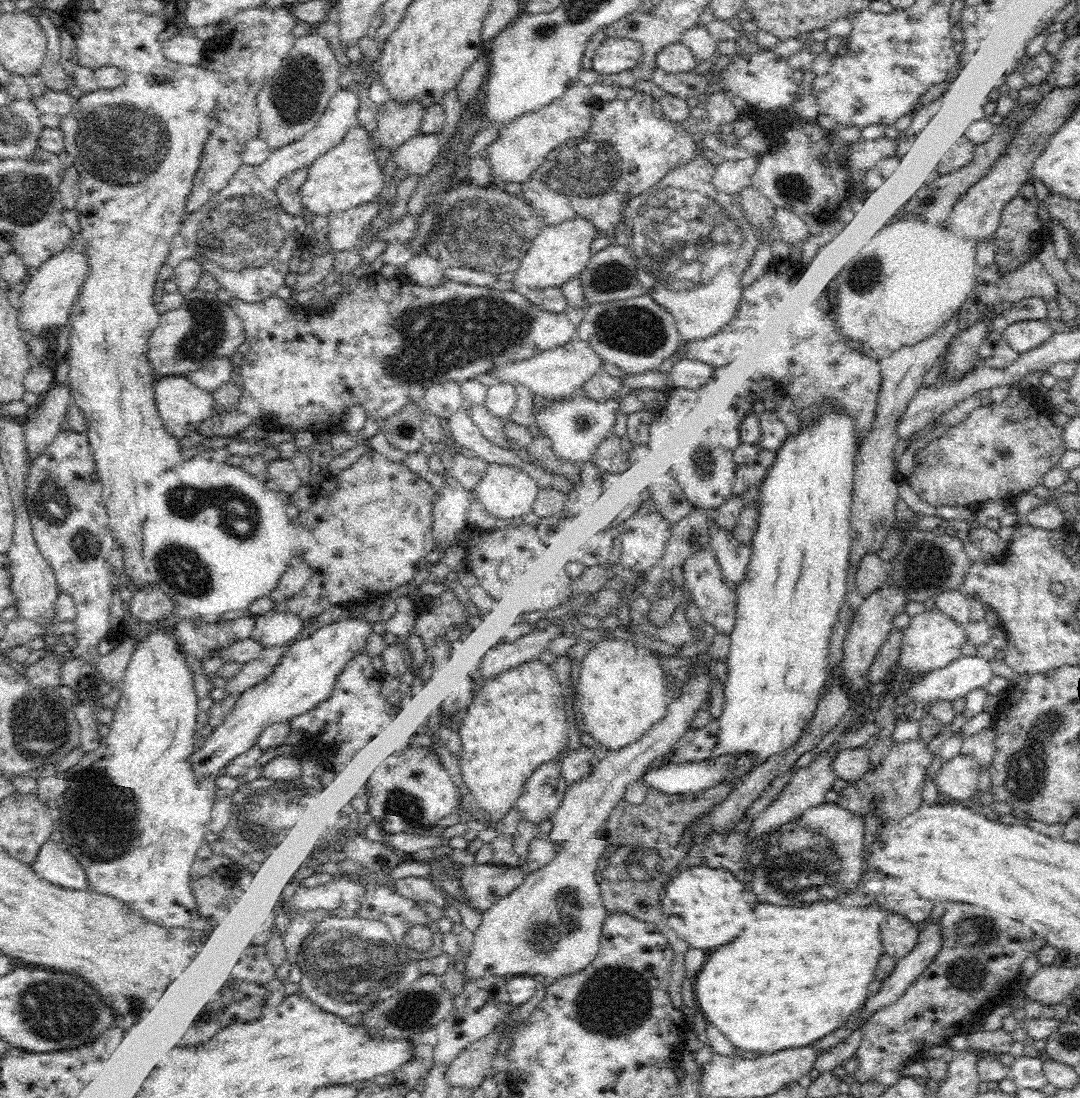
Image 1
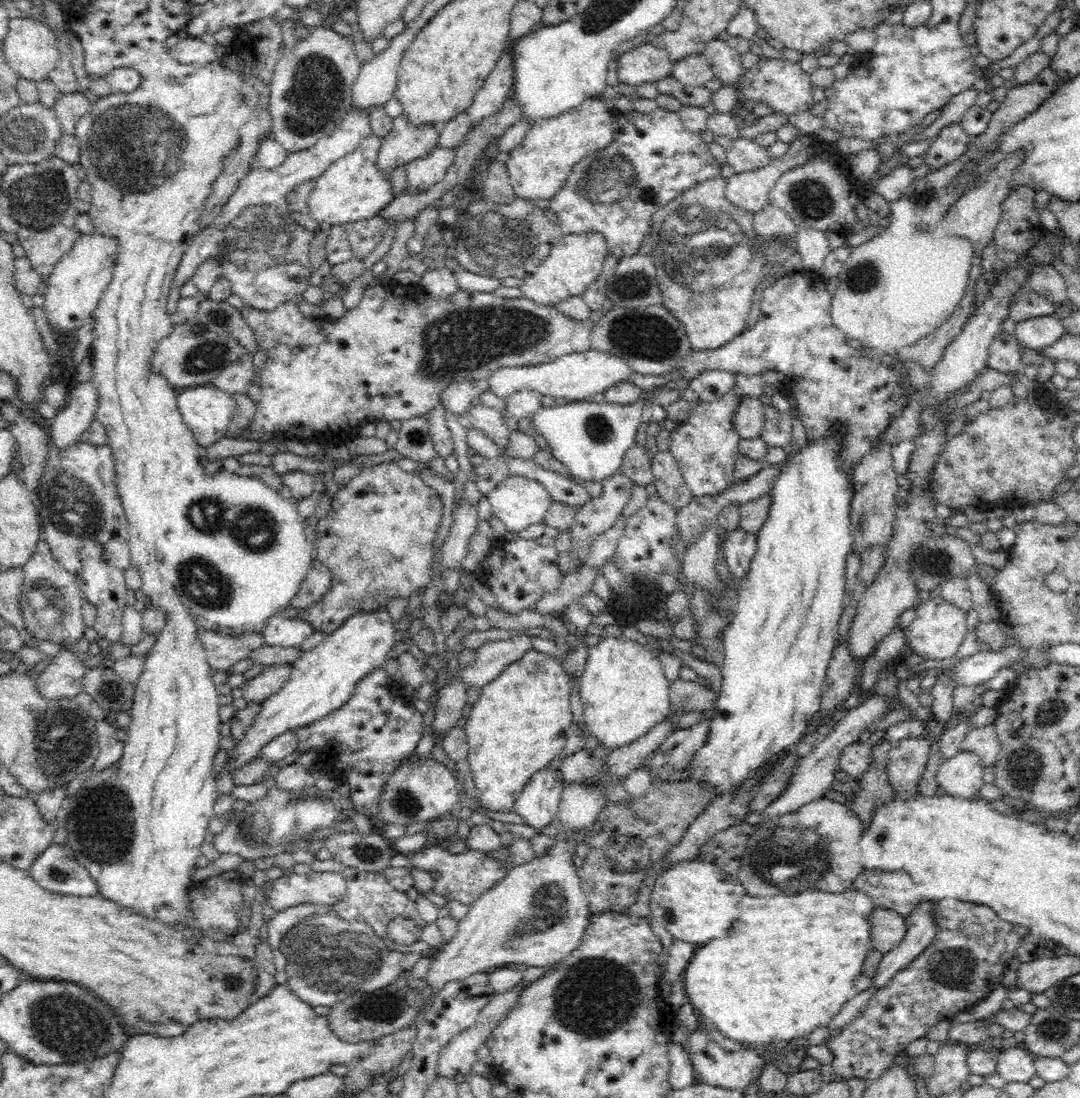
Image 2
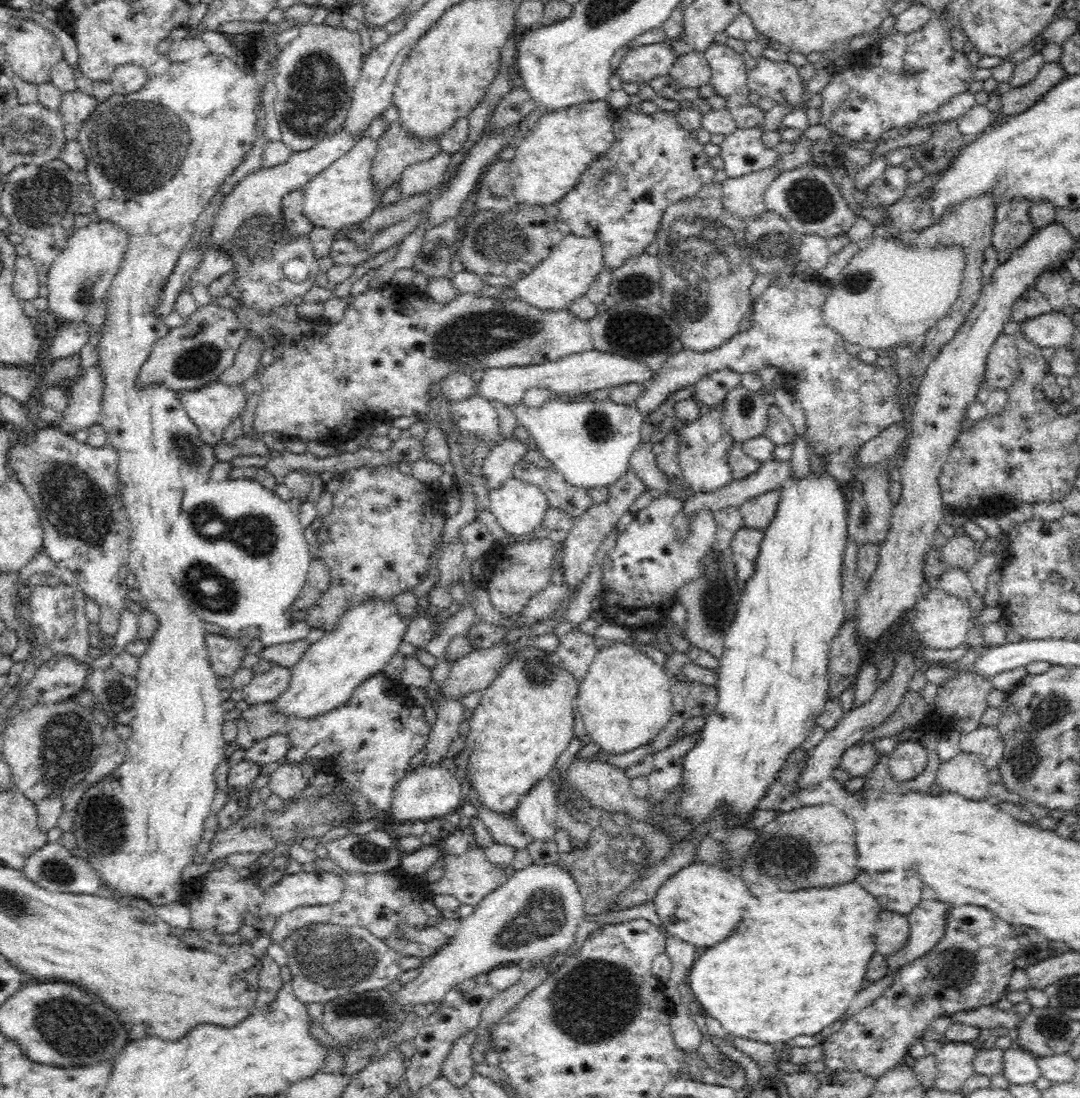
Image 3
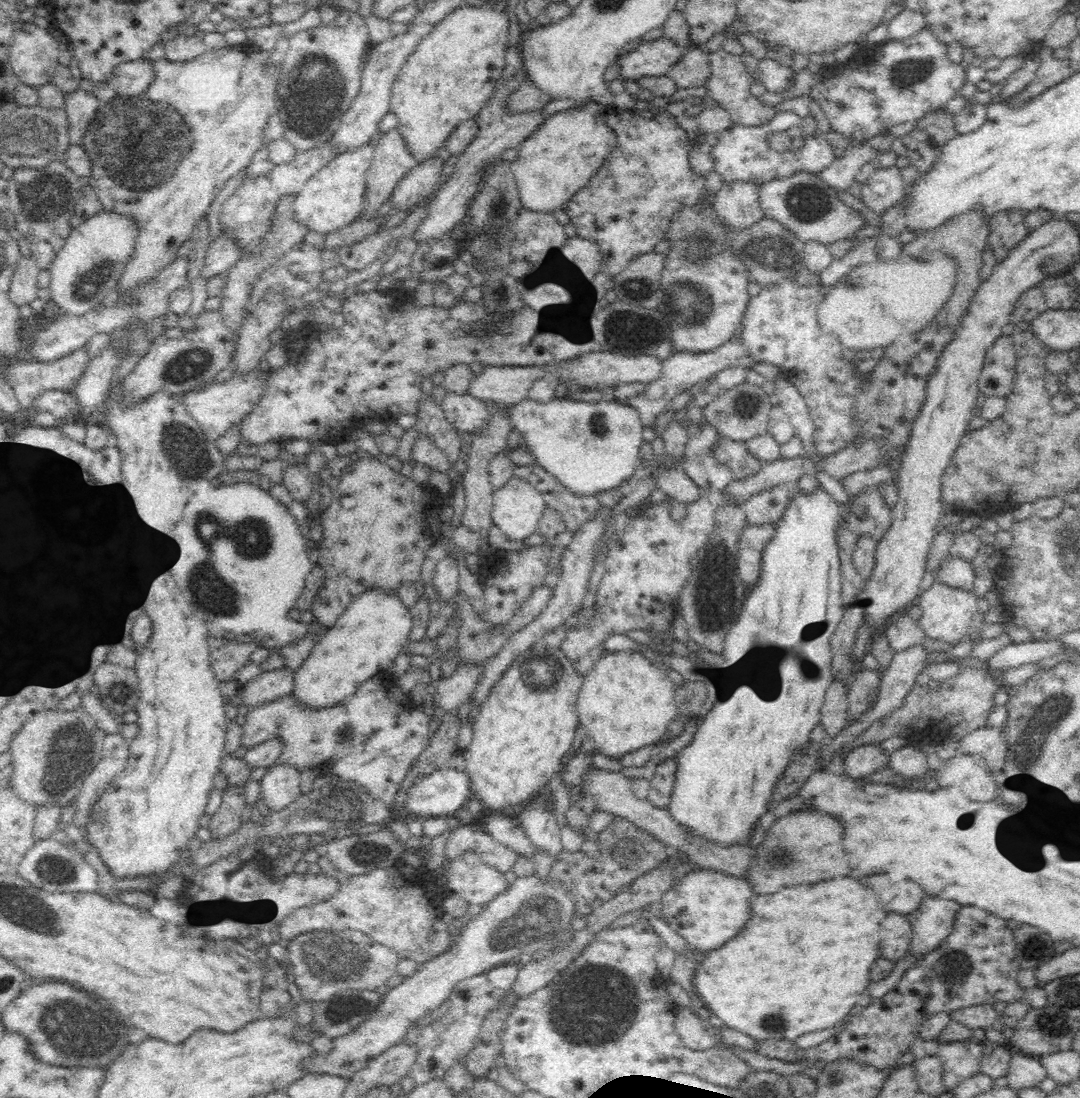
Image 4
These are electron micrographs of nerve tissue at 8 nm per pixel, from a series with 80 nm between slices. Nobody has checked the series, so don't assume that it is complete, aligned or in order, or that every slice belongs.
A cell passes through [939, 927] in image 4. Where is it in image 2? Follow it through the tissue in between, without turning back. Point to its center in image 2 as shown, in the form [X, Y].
[922, 929]

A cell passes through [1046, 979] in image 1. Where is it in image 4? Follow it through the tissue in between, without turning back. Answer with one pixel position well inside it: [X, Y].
[1078, 960]

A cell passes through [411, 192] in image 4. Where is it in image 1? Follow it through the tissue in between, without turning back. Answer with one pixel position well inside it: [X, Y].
[417, 156]

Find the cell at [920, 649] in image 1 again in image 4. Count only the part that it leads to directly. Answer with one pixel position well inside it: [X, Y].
[945, 615]

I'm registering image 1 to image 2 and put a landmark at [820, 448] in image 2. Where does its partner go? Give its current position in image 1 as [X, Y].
[816, 451]

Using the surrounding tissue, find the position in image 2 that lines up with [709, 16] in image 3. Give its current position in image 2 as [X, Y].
[709, 16]

